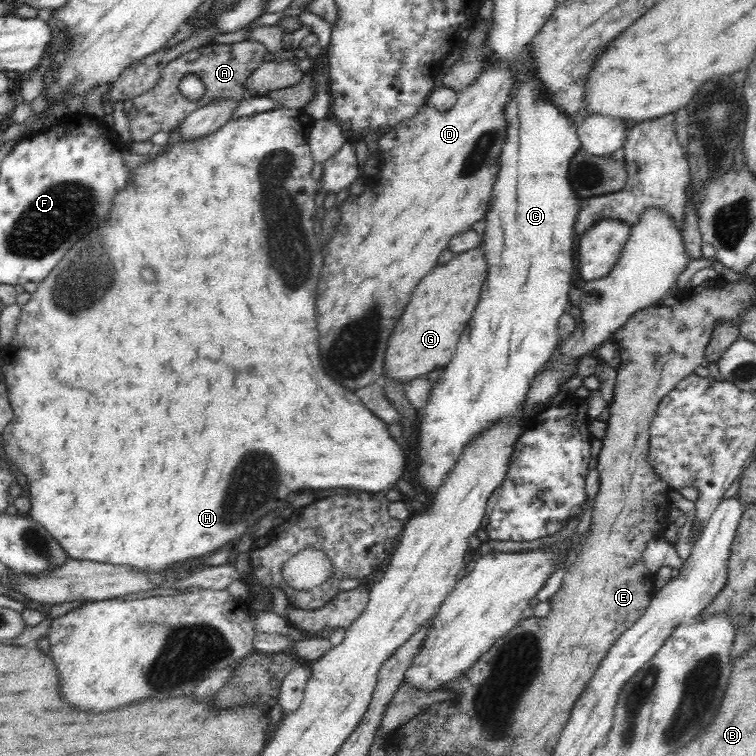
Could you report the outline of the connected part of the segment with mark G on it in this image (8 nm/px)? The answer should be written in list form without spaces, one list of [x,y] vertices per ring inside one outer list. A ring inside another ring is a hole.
[[[481,237],[478,246],[454,255],[446,262],[446,266],[434,268],[418,284],[418,288],[412,292],[410,304],[406,306],[406,312],[396,324],[396,332],[388,342],[383,376],[404,383],[448,365],[455,354],[458,338],[468,326],[473,310],[480,300],[488,267]]]

